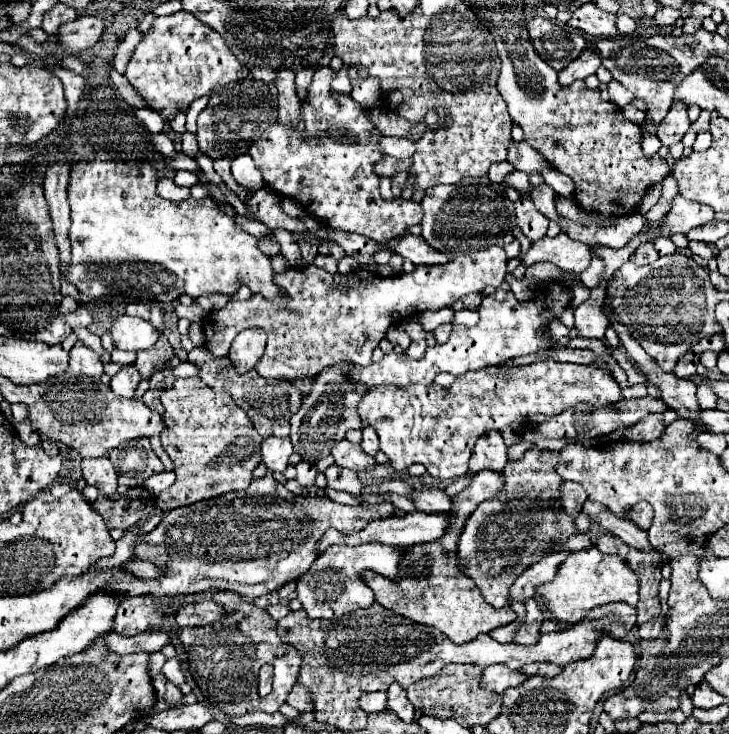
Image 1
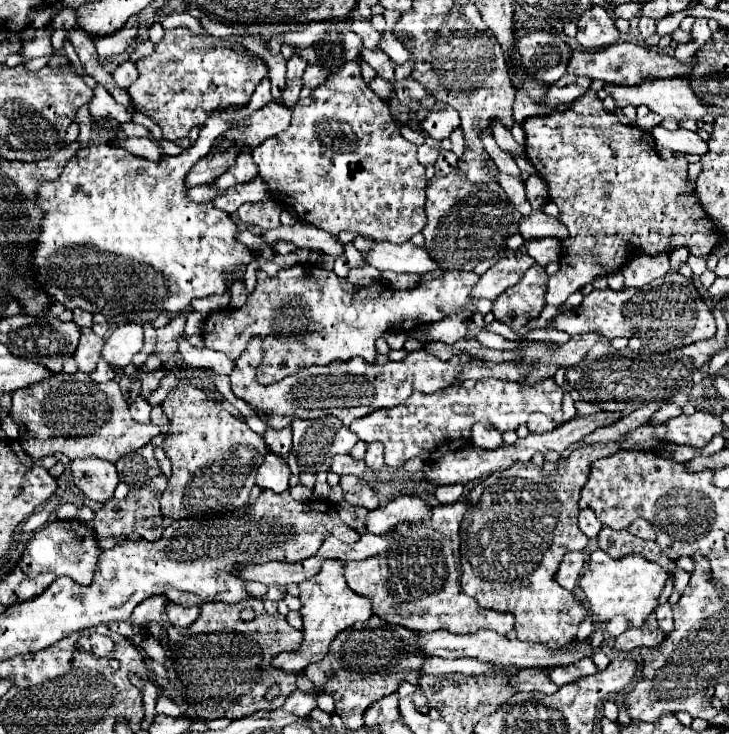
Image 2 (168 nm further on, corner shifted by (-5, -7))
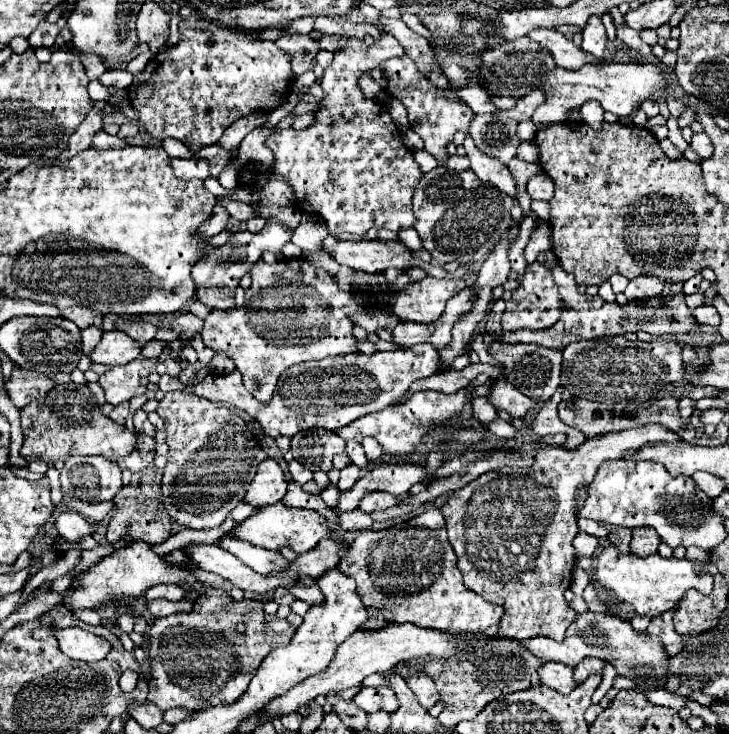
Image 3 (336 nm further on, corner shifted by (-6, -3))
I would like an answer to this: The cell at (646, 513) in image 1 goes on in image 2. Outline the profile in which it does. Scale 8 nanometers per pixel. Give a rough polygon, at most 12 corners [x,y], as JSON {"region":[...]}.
{"region":[[636,519],[628,531],[640,539],[656,539],[644,519]]}

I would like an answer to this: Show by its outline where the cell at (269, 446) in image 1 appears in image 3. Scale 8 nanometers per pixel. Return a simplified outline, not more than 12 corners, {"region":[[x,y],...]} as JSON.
{"region":[[275,459],[259,463],[245,501],[263,507],[283,499],[287,481]]}

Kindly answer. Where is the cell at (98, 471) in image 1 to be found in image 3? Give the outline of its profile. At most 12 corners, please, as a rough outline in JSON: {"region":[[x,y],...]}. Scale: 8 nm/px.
{"region":[[73,455],[61,487],[81,501],[111,501],[121,467],[99,455]]}

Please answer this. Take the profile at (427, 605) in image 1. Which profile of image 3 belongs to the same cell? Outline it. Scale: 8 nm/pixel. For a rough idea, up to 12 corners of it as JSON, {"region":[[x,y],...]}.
{"region":[[439,507],[363,531],[339,571],[391,623],[483,633]]}

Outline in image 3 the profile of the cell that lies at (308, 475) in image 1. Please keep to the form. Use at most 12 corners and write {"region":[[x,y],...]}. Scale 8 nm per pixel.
{"region":[[297,460],[288,463],[292,479],[301,486],[313,480],[313,472]]}

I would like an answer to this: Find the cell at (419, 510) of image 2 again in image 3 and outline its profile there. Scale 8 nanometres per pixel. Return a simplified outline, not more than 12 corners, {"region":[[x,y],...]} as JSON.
{"region":[[361,509],[341,513],[339,527],[365,531],[373,525]]}

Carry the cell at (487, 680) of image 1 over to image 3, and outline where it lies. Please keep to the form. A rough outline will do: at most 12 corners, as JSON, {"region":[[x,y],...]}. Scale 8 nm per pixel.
{"region":[[543,663],[539,677],[559,693],[577,685],[573,669],[563,663]]}

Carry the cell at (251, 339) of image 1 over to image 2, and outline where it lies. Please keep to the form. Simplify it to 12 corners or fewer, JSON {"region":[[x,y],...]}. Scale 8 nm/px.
{"region":[[262,339],[236,361],[230,387],[276,431],[294,419],[348,427],[462,371],[426,349],[386,365],[358,357],[256,381]]}

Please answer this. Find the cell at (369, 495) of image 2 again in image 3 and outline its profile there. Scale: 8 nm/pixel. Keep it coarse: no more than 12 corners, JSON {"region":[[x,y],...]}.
{"region":[[373,491],[359,503],[363,511],[387,511],[397,497]]}

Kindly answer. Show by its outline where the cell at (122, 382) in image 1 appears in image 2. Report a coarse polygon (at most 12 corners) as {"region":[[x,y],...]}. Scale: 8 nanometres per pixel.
{"region":[[142,397],[132,403],[130,413],[138,423],[150,423],[150,407]]}

